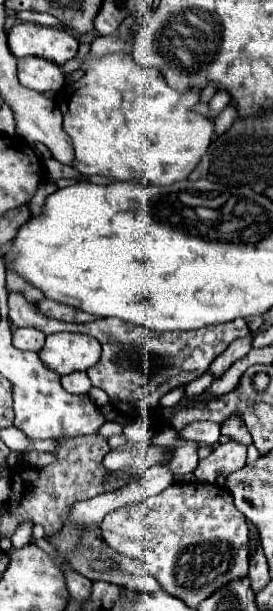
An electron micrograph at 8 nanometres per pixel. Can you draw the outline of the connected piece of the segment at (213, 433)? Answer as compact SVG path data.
M210 420L192 422L190 426L186 426L184 430L178 432L178 438L196 442L200 446L214 446L214 444L218 444L218 438L220 438L220 426Z

